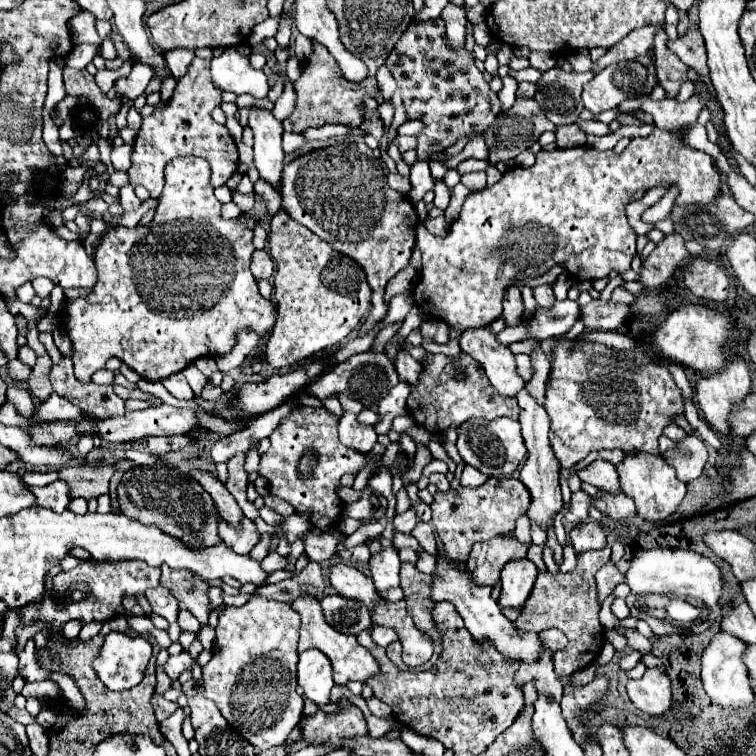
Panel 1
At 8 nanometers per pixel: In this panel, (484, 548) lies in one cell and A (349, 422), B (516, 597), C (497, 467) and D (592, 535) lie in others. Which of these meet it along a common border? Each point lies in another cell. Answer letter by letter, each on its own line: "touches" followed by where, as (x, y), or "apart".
A: apart
B: touches (507, 563)
C: apart
D: apart

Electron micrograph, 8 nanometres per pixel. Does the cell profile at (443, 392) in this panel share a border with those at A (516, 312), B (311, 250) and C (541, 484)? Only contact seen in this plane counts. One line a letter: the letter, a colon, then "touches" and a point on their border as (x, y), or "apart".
A: apart
B: apart
C: touches (518, 408)

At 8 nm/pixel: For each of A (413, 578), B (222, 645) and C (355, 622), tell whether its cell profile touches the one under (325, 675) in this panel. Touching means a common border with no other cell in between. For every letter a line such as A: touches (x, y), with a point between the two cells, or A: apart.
A: apart
B: touches (296, 669)
C: apart

